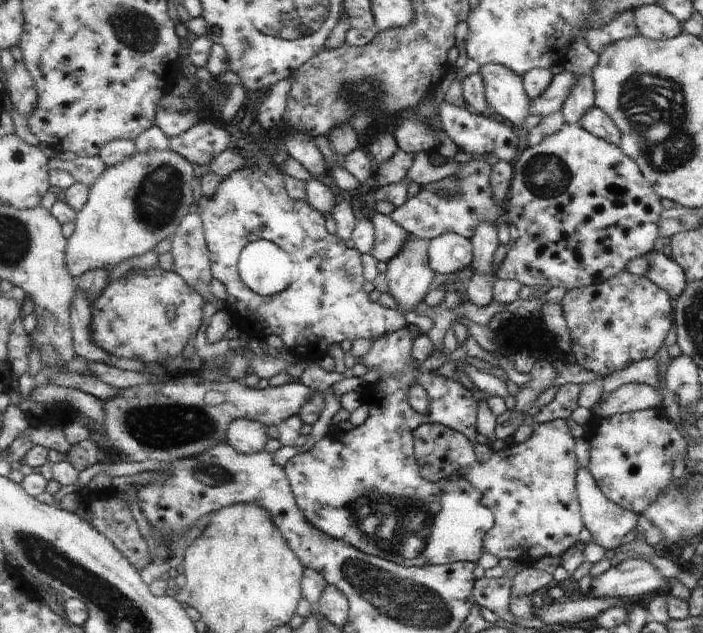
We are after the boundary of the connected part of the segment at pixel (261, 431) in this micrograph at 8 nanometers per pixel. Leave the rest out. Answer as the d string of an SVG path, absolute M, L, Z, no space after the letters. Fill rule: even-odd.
M240 418L229 425L227 441L239 452L245 454L261 452L265 450L267 440L269 440L267 427L262 422Z

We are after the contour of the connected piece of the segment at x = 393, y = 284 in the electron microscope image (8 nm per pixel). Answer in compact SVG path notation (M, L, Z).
M409 235L408 241L387 263L389 294L397 301L397 309L413 311L432 289L435 271L428 255L430 240Z

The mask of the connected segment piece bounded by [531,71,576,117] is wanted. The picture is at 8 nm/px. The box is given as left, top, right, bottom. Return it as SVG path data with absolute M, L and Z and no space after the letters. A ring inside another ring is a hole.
M564 71L556 75L551 86L540 97L532 99L531 114L544 117L563 110L565 101L576 83L576 74Z

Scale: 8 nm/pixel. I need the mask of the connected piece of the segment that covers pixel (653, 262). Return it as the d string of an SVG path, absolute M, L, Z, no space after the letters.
M651 251L647 258L650 262L650 269L646 275L673 298L679 296L679 293L686 287L681 267L662 252Z

